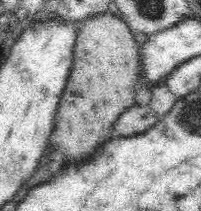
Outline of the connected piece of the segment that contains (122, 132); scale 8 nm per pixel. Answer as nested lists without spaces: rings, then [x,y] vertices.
[[[133,105],[123,111],[113,122],[110,137],[133,137],[133,135],[145,133],[157,123],[158,119],[158,115],[155,115],[149,106]]]

